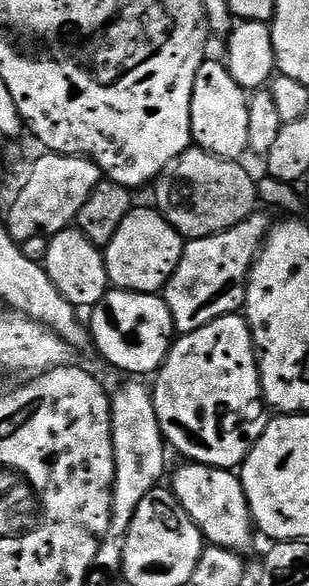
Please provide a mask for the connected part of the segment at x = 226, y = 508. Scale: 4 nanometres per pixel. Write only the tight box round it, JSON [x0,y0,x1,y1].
[172,464,256,552]

